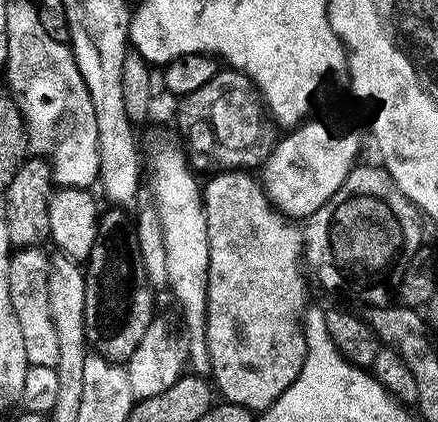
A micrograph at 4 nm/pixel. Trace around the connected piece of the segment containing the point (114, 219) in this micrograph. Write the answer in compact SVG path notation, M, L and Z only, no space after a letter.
M106 211L103 216L103 223L99 229L98 242L91 250L91 258L87 261L87 279L85 282L85 293L87 302L85 303L85 334L89 339L89 347L96 355L104 356L109 352L109 346L113 340L117 340L125 328L131 324L131 314L133 314L133 302L139 294L139 282L145 274L144 262L141 257L140 246L137 243L137 229L134 221L128 220L124 216L124 211Z

